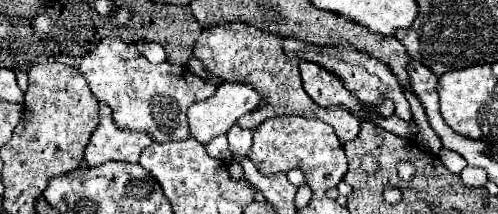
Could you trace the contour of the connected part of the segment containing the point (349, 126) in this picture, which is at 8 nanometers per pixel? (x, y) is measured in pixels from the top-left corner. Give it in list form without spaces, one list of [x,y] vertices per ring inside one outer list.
[[[232,21],[216,27],[206,27],[194,45],[194,57],[204,65],[204,71],[230,83],[246,83],[252,85],[262,97],[256,111],[244,115],[238,125],[242,129],[256,129],[262,121],[280,117],[280,115],[310,115],[334,127],[338,139],[342,143],[358,137],[360,119],[356,119],[346,107],[320,107],[316,105],[302,87],[302,79],[298,73],[300,59],[296,55],[284,53],[284,37],[276,33],[260,31],[244,21]]]

